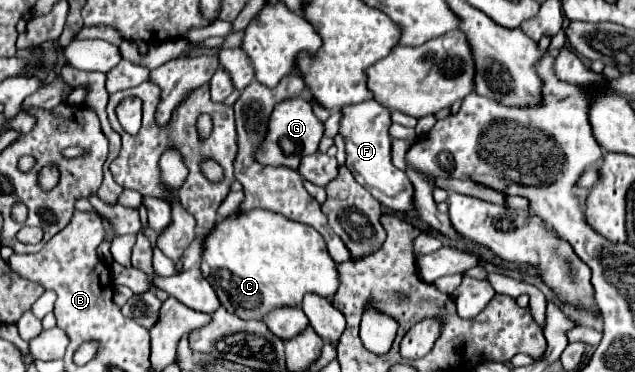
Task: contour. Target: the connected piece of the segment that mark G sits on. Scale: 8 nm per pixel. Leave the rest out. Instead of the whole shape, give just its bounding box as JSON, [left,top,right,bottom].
[258,96,324,168]

